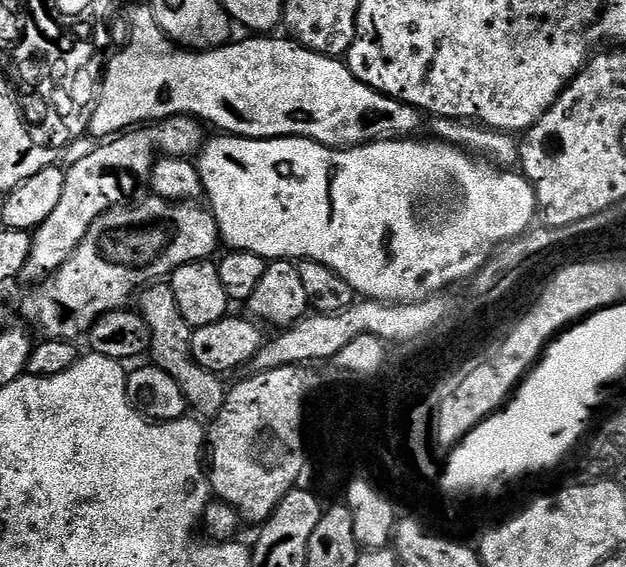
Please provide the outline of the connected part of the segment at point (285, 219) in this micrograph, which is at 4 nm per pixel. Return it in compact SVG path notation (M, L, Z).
M220 133L215 136L217 139L209 138L205 142L199 156L198 166L200 168L200 176L202 177L202 185L204 186L204 195L206 196L207 206L210 208L212 216L216 219L216 224L220 230L220 241L225 248L233 251L245 251L246 253L254 253L261 255L264 260L271 261L274 259L290 259L299 261L301 259L309 259L310 261L318 261L322 265L326 265L330 269L334 269L334 273L338 273L338 277L345 279L350 286L355 289L357 296L364 299L379 299L382 303L417 303L422 299L428 299L435 296L443 287L448 287L451 283L460 283L471 280L484 263L487 262L495 250L497 244L502 244L508 240L514 240L533 226L532 218L535 220L538 215L538 204L536 201L536 194L532 188L532 184L524 178L523 174L512 171L495 171L488 163L479 163L479 158L473 157L467 150L463 150L457 146L452 146L450 143L443 141L433 141L431 143L428 139L420 139L421 137L397 137L394 139L377 139L374 143L363 143L360 147L345 147L337 149L334 147L327 147L321 143L314 142L313 139L244 139L240 135L230 135L227 133Z

